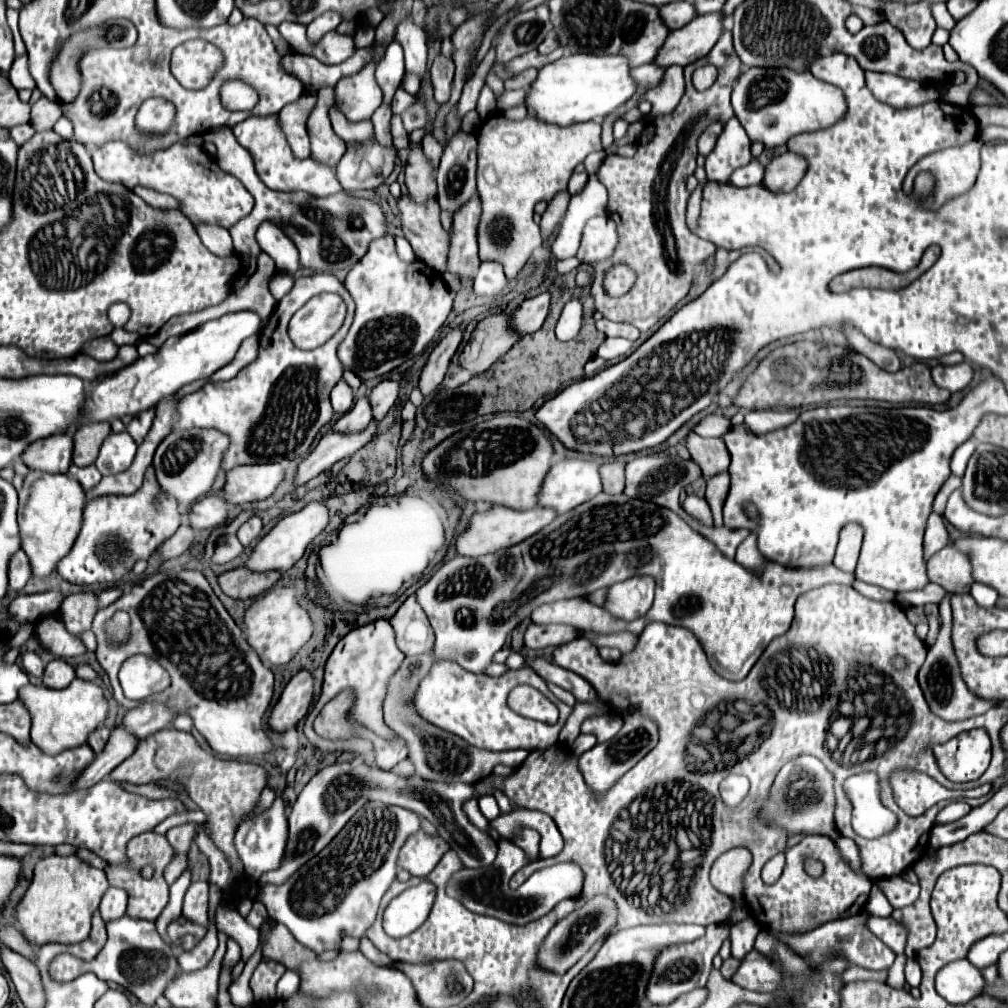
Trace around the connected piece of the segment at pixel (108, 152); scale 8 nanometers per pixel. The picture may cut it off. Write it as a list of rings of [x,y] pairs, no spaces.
[[[107,142],[93,152],[95,172],[107,182],[121,182],[127,188],[135,188],[137,184],[173,194],[181,202],[181,212],[193,222],[207,222],[219,224],[223,228],[231,228],[237,220],[247,216],[253,210],[255,200],[251,198],[249,190],[233,176],[217,166],[215,174],[215,160],[203,152],[203,166],[201,166],[201,148],[173,144],[165,150],[155,150],[151,154],[139,154],[127,142]]]

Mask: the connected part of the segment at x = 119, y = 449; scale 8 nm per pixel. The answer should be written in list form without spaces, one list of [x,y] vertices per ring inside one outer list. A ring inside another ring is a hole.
[[[127,432],[109,434],[101,446],[95,466],[103,476],[115,476],[131,466],[135,454],[137,454],[137,444]]]

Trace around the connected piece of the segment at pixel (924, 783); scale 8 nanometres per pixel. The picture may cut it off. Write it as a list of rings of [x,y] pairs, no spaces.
[[[895,772],[891,776],[895,802],[909,816],[919,816],[941,800],[959,800],[959,798],[979,798],[985,796],[991,788],[977,786],[973,790],[947,790],[927,774],[919,772]]]

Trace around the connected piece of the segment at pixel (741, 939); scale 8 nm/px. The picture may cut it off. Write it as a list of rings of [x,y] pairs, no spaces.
[[[747,918],[747,920],[731,926],[731,956],[737,960],[743,960],[753,950],[759,930],[761,928],[753,918]]]

